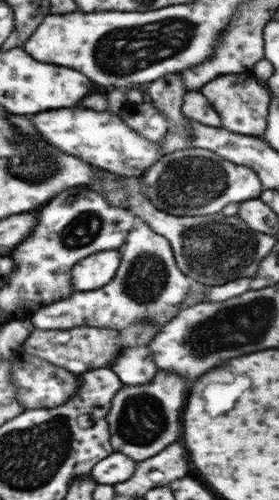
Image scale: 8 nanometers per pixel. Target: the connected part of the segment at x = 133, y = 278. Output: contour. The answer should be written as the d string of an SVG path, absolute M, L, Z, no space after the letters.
M135 216L136 224L120 248L122 258L116 276L96 290L72 293L66 299L38 308L30 318L36 329L67 329L92 324L124 330L136 322L152 324L154 335L167 326L181 310L182 300L192 285L175 261L170 241L156 234L148 222Z

